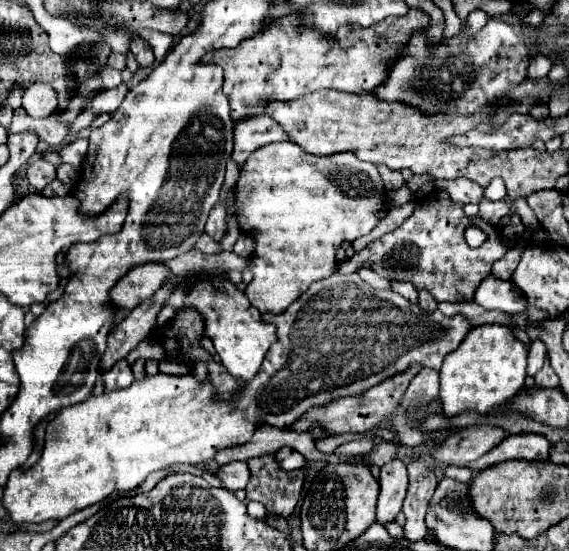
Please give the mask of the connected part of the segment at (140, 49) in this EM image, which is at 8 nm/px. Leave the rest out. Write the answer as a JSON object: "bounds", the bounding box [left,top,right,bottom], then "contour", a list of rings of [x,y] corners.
{"bounds":[131,38,155,66],"contour":[[[133,38],[133,40],[131,40],[131,52],[135,54],[139,66],[151,66],[151,64],[155,62],[153,50],[151,50],[149,42],[145,42],[145,40],[141,40],[141,38]]]}

